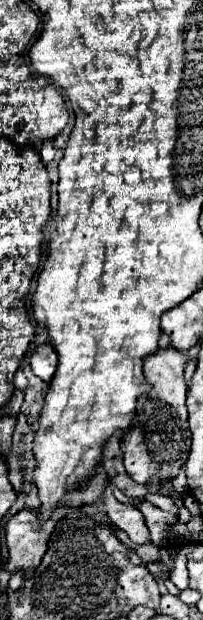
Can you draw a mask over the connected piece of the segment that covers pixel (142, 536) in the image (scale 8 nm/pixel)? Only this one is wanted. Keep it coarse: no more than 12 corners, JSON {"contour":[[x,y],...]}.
{"contour":[[105,483],[103,501],[111,523],[135,545],[151,543],[141,511],[119,503]]}

